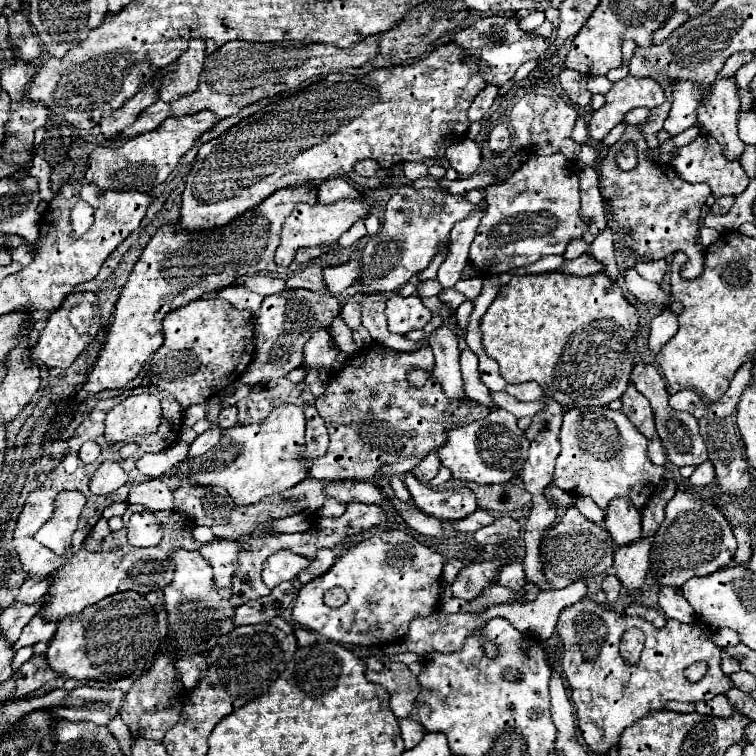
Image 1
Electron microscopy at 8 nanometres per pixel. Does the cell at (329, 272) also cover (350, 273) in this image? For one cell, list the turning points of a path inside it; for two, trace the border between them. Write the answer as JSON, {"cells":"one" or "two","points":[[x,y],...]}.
{"cells":"one","points":[[339,275]]}

